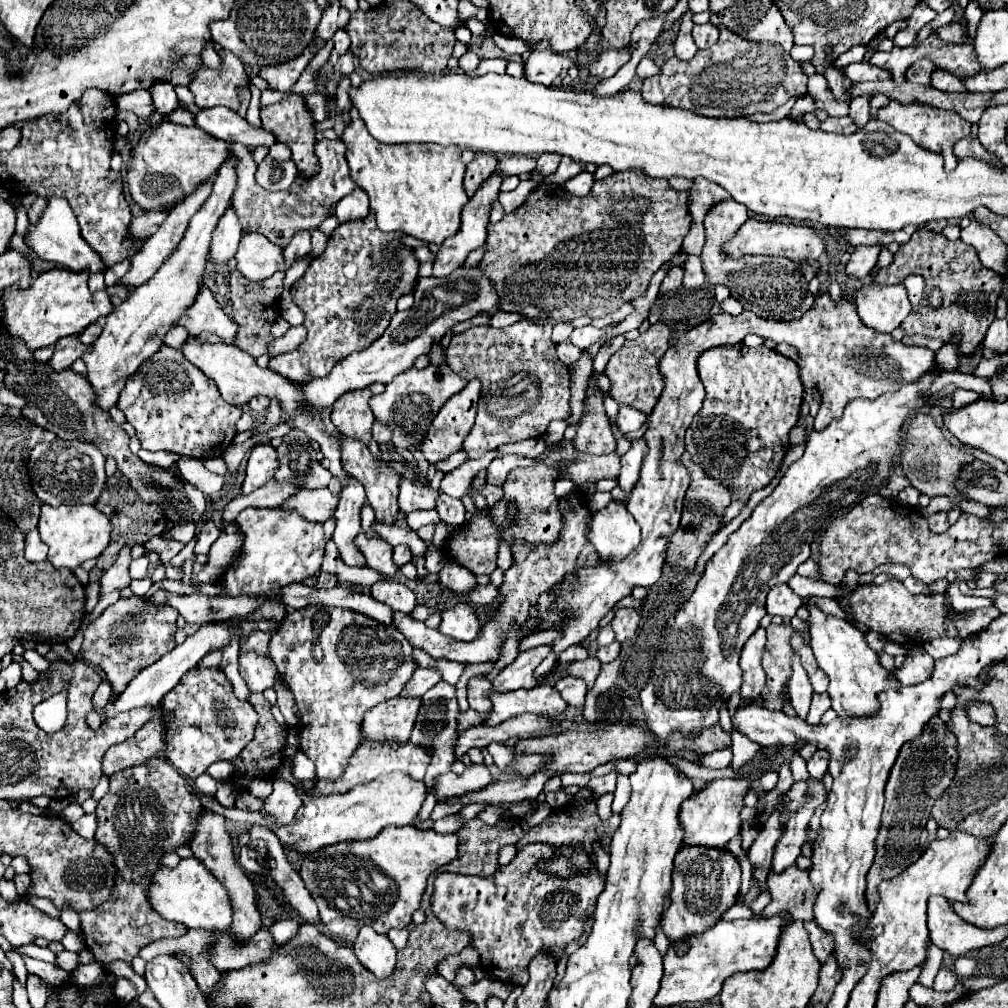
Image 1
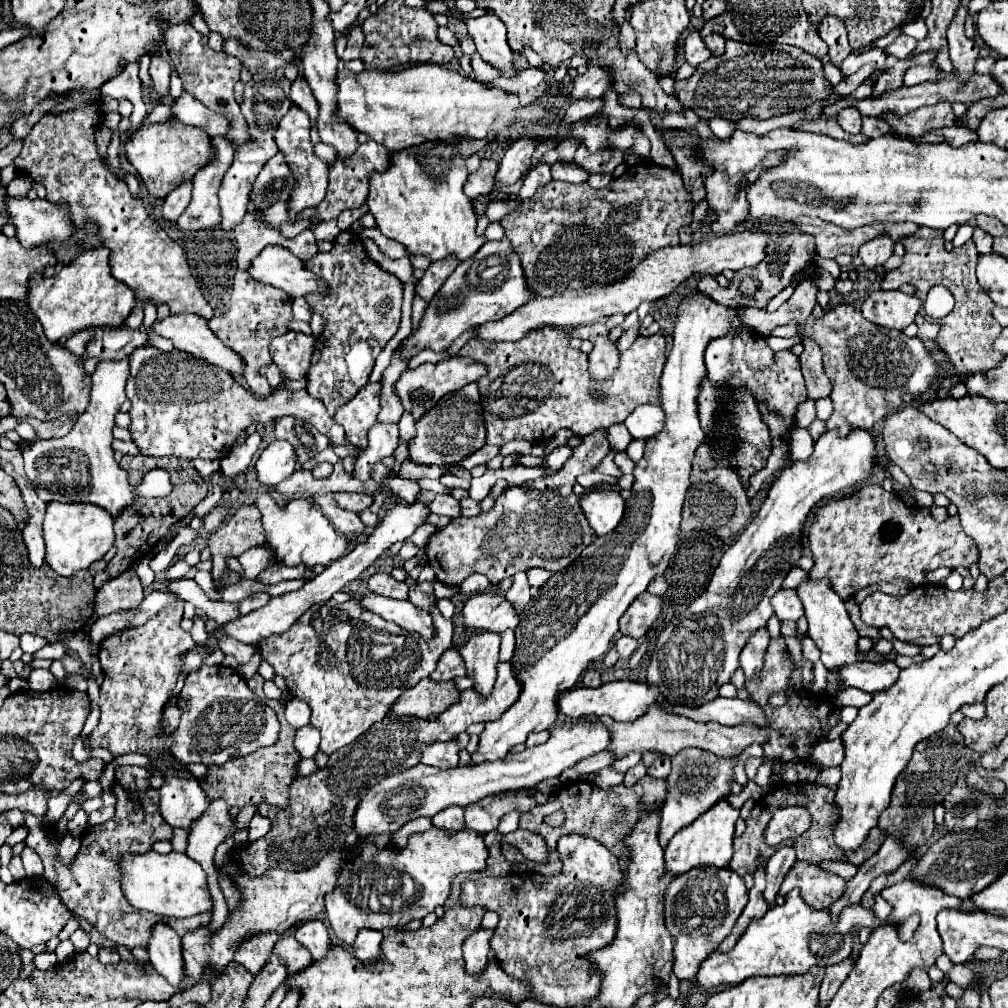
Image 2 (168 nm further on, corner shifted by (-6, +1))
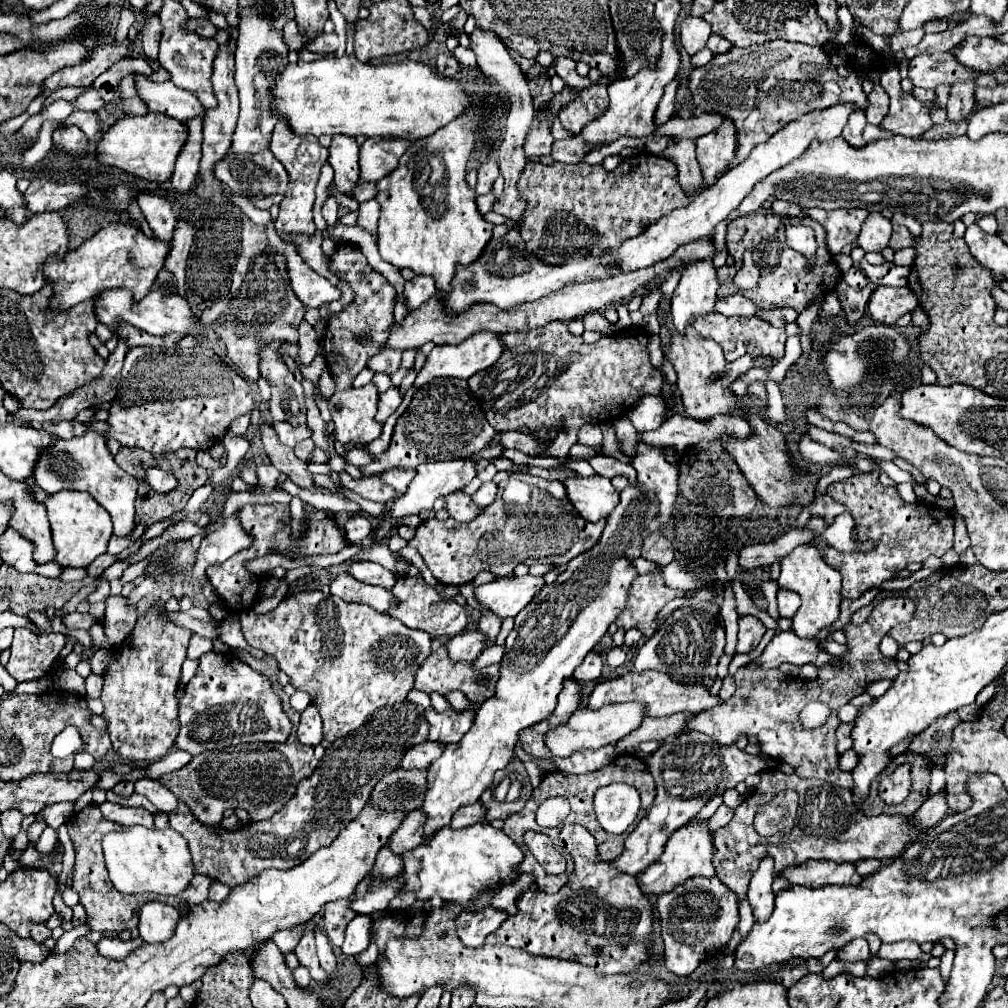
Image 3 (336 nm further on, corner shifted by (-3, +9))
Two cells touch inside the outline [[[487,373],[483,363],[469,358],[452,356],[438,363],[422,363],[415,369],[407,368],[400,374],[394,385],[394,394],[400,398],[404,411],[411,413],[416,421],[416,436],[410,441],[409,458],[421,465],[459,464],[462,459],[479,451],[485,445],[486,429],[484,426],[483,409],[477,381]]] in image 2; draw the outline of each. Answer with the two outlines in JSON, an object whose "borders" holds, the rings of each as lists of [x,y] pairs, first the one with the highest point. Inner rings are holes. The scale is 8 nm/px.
{"borders":[[[[452,356],[446,361],[438,363],[422,363],[415,369],[407,368],[400,374],[394,385],[394,394],[400,398],[404,411],[411,413],[416,422],[424,418],[424,414],[431,409],[446,394],[452,394],[464,388],[469,383],[477,382],[487,373],[487,368],[483,363],[469,358]]],[[[477,382],[469,383],[457,392],[446,394],[416,422],[416,436],[410,441],[409,458],[421,465],[459,464],[462,459],[479,451],[485,445],[486,429]]]]}

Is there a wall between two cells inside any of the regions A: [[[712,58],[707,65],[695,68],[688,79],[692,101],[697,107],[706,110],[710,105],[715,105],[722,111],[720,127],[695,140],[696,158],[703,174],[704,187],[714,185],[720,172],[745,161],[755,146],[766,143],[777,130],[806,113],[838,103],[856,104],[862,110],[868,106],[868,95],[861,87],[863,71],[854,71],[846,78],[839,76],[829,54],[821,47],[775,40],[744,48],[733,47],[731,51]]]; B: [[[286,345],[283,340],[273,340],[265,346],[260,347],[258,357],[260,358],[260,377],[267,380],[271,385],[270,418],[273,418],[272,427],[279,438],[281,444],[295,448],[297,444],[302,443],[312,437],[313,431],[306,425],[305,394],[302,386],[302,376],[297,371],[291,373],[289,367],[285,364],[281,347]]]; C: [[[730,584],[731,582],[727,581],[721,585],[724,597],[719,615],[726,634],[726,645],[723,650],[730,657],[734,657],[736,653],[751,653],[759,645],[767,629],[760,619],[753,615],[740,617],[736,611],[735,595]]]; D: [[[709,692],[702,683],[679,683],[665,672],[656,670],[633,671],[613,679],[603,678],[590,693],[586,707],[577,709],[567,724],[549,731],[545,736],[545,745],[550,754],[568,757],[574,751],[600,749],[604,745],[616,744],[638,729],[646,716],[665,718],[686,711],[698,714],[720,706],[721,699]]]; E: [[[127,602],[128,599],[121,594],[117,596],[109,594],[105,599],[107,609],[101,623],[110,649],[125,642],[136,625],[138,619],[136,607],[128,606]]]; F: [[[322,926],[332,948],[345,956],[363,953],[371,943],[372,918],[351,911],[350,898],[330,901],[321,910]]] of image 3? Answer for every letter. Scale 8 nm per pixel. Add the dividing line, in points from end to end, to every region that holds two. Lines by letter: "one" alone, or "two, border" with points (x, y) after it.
A: two, border (722, 113), (725, 113), (733, 123), (737, 139), (735, 157), (731, 161), (731, 166)
B: two, border (274, 422), (286, 420), (292, 424), (305, 424)
C: two, border (739, 616), (737, 619), (738, 632), (735, 644), (737, 652)
D: two, border (586, 707), (596, 709), (614, 702), (633, 700), (641, 702), (646, 706), (647, 715)
E: one
F: two, border (356, 915), (344, 929), (344, 936), (339, 951)

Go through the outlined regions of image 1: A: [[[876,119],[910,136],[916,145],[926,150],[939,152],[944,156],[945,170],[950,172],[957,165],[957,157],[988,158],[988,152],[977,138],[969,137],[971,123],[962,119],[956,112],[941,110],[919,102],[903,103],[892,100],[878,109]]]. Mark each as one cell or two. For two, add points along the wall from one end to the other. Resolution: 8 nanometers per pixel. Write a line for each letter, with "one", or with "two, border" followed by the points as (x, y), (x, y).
A: two, border (968, 137), (962, 137), (953, 144), (952, 151), (956, 157)

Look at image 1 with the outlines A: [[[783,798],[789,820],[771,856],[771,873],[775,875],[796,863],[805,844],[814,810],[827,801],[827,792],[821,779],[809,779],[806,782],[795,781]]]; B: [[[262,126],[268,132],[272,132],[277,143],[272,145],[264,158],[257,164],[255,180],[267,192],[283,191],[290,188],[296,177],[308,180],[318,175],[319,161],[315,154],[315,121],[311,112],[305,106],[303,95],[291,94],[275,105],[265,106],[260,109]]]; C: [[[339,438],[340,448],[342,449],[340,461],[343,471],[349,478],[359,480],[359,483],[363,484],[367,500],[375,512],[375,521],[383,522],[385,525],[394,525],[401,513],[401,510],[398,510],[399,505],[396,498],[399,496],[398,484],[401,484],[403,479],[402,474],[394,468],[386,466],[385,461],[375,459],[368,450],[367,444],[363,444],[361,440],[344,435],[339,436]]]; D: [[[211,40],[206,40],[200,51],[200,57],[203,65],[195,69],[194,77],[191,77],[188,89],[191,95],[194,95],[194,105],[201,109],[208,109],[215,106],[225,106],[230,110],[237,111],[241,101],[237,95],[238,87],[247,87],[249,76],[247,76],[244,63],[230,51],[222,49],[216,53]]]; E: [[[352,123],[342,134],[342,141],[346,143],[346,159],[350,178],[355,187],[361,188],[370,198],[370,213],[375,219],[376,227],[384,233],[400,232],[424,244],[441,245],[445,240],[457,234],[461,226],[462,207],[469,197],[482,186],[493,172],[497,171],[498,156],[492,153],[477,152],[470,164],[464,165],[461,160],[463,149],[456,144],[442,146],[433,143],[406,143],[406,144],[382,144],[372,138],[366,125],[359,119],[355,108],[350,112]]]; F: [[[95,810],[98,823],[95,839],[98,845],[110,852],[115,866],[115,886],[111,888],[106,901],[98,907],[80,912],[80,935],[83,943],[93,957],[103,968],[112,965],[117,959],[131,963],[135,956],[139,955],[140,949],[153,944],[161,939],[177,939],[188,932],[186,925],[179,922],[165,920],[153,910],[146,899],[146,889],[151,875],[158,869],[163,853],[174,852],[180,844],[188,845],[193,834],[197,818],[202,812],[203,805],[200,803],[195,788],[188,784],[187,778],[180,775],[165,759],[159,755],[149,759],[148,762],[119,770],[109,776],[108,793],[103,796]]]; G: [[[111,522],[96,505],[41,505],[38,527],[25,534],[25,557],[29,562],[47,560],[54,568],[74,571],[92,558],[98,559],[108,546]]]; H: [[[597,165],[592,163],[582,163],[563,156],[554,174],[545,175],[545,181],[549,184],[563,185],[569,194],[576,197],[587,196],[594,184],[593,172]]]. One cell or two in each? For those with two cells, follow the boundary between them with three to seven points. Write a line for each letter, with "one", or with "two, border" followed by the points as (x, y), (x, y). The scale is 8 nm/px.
A: one
B: two, border (277, 143), (282, 142), (289, 148), (291, 160), (299, 176)
C: one
D: two, border (217, 53), (216, 55), (219, 59), (217, 66), (203, 65)
E: two, border (466, 165), (462, 184), (469, 196)
F: one
G: two, border (37, 528), (39, 537), (48, 549), (46, 553), (47, 559)
H: two, border (591, 173), (586, 170), (579, 171), (563, 185)

